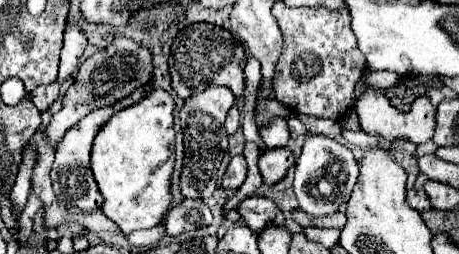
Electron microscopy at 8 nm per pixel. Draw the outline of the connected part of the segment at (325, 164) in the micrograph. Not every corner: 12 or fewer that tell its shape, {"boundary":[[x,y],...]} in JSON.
{"boundary":[[311,134],[293,188],[313,216],[337,212],[359,178],[347,146]]}

